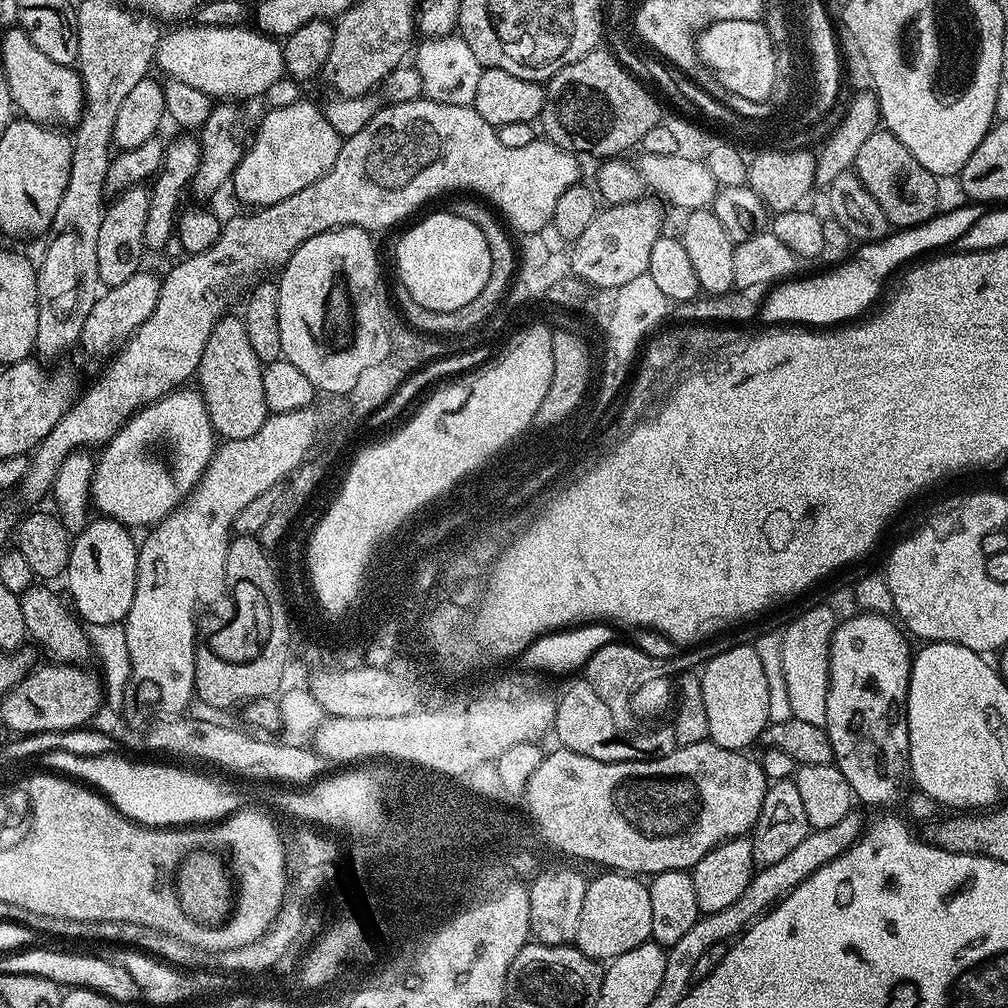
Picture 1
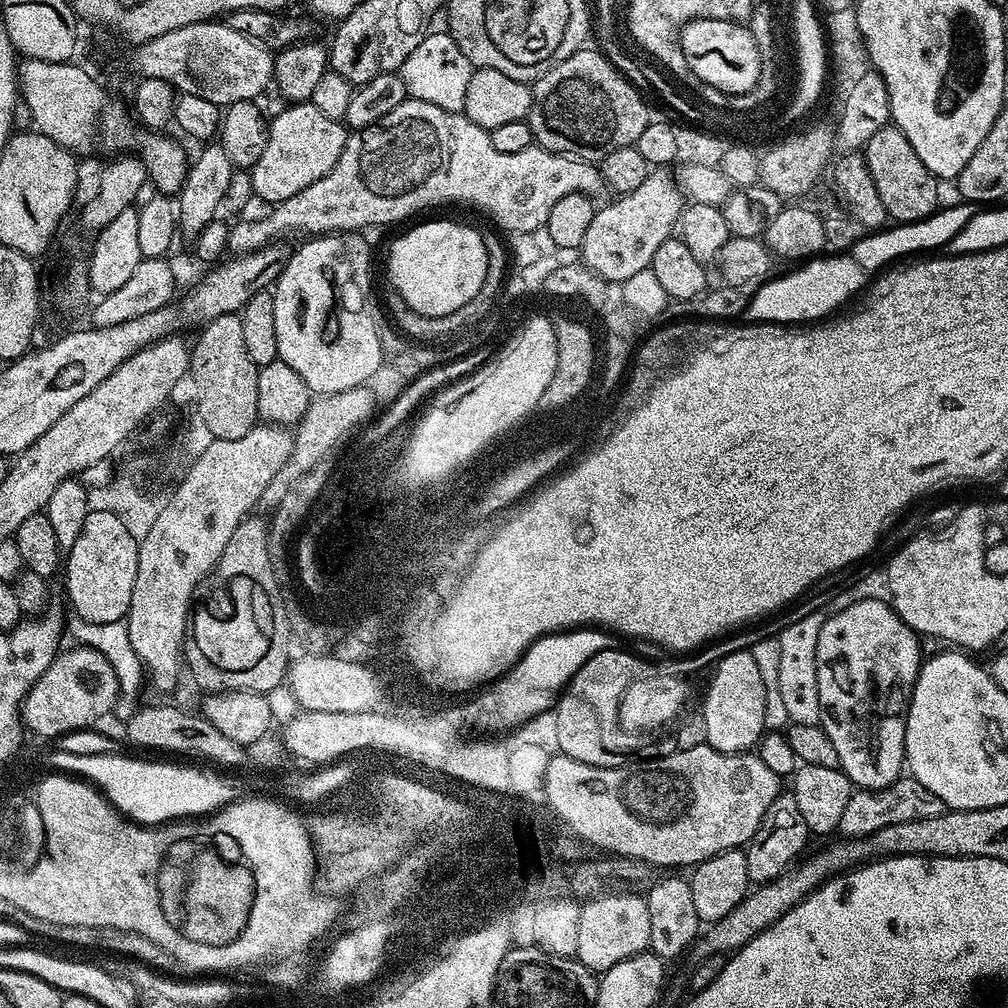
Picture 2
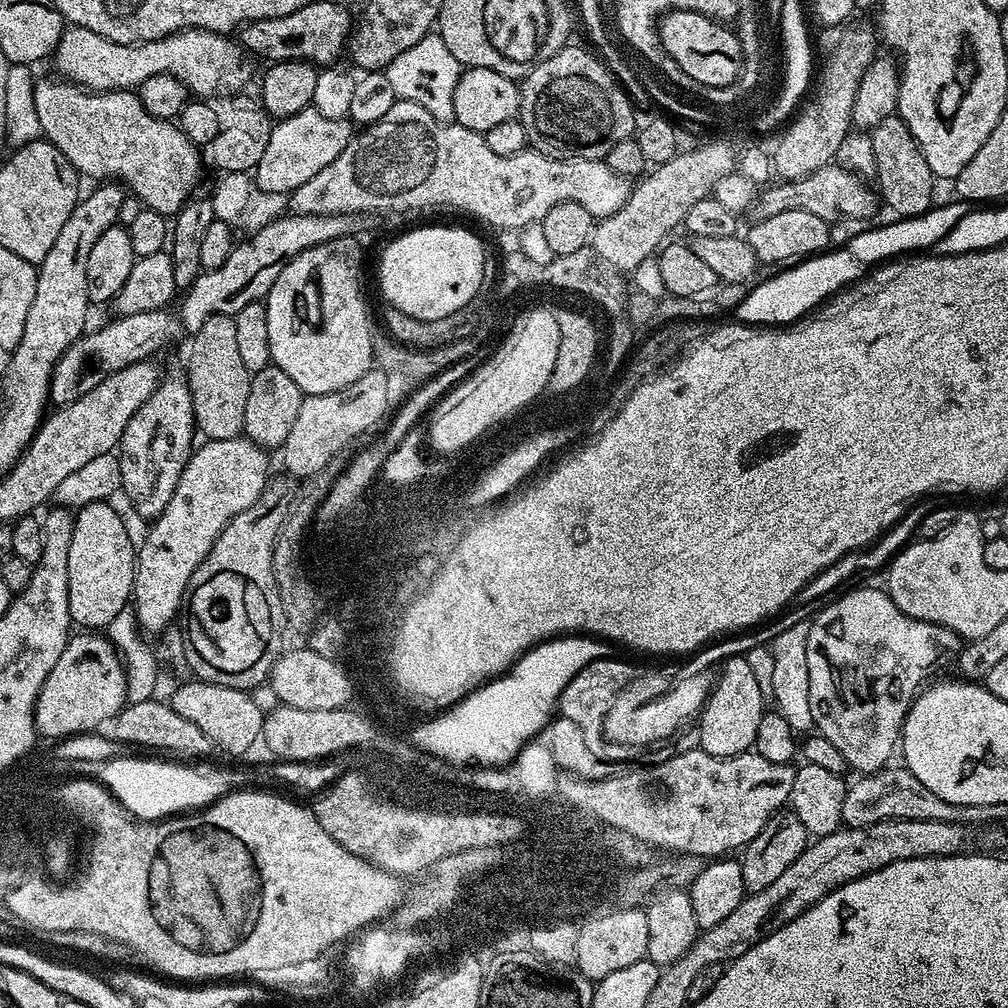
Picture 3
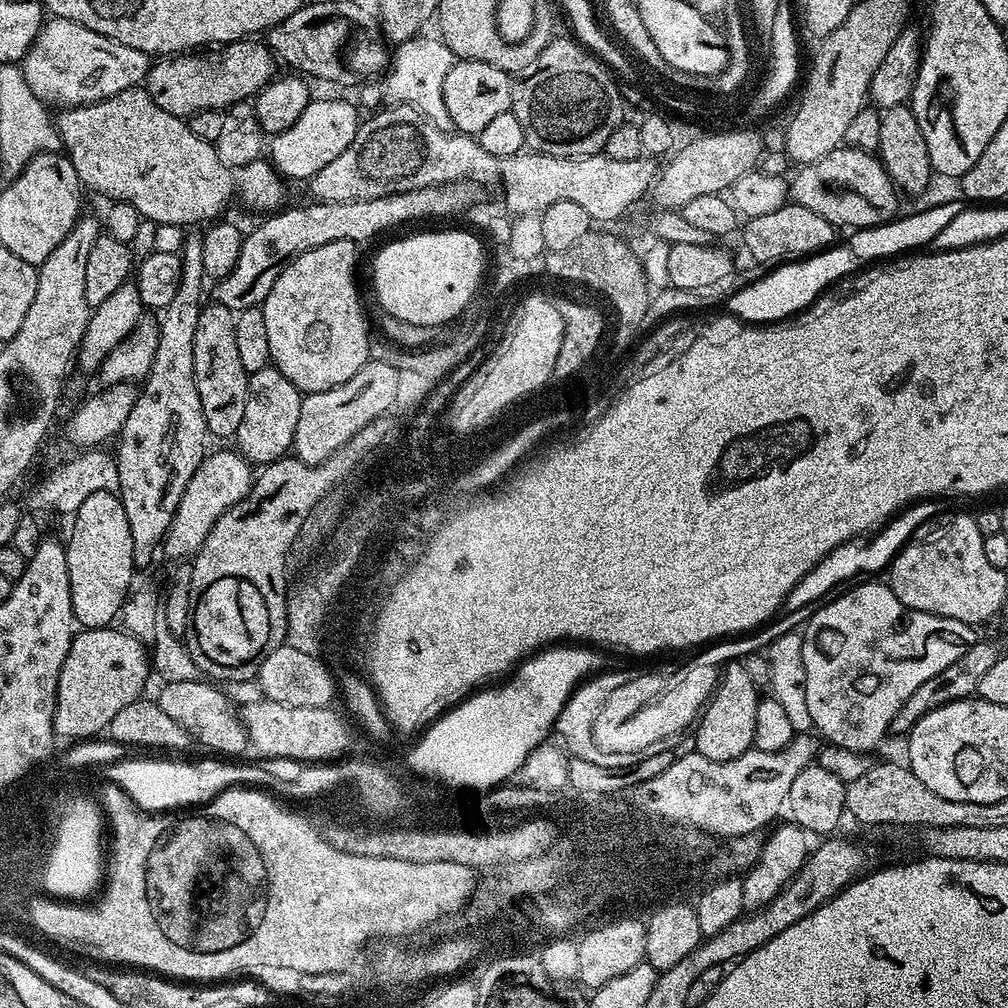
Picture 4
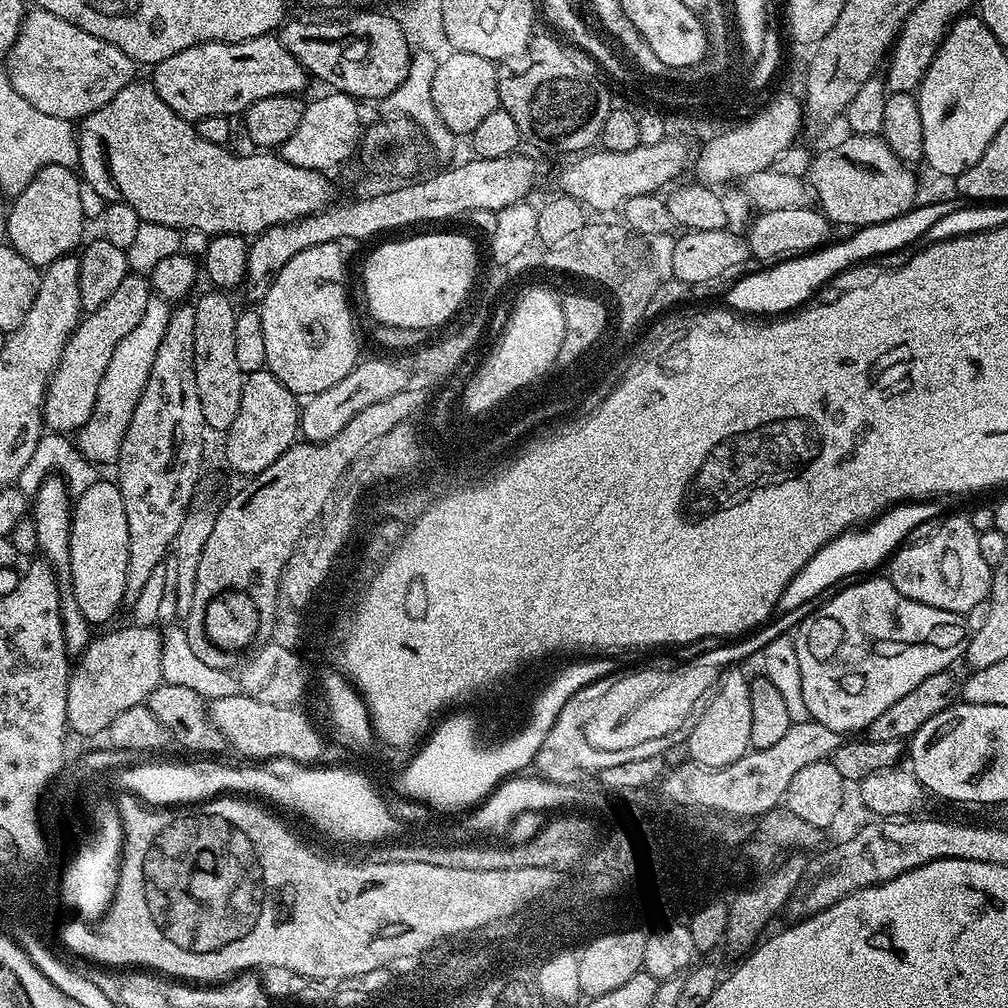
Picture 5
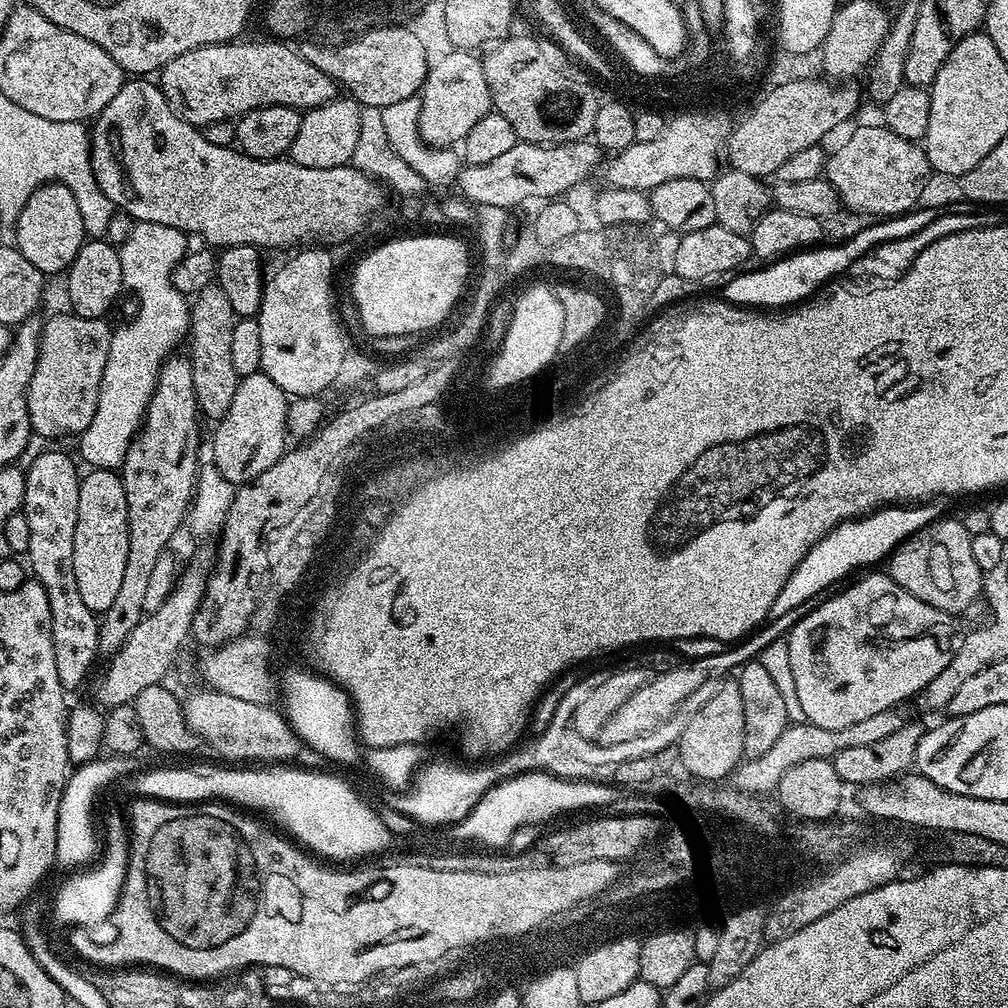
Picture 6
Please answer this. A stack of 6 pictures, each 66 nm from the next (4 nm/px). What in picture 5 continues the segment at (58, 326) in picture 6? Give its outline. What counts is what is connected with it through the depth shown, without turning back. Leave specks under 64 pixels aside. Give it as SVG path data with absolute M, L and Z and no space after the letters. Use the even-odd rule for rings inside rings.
M130 274L122 280L121 285L106 298L98 311L85 315L79 327L72 332L62 352L62 358L55 368L51 382L48 384L47 394L44 395L43 416L44 425L53 433L77 433L89 418L93 416L96 405L98 386L102 376L110 364L118 342L142 318L148 309L148 301L153 299L154 293L149 281L140 274Z

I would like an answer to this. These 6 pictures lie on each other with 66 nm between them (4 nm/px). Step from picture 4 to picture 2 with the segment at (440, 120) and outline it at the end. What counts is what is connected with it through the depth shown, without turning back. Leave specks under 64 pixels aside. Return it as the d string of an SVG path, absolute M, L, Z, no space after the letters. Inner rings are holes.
M440 30L424 36L398 73L411 99L430 102L448 112L461 112L465 104L466 87L469 86L473 71L472 64L462 54L452 36L447 31Z

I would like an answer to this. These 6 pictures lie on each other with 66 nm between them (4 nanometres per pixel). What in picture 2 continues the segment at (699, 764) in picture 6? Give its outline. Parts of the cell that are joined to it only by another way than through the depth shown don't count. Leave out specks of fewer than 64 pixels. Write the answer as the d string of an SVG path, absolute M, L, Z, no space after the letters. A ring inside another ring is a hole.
M748 650L726 654L715 662L711 672L702 709L706 743L719 752L744 754L755 749L766 731L763 724L766 688L754 659Z

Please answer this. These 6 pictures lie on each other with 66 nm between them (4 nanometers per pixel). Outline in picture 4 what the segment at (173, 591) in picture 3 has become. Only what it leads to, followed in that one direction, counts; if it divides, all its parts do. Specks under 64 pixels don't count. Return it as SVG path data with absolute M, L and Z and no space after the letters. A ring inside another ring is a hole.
M216 452L205 455L204 461L194 470L194 478L186 486L182 494L182 502L178 502L178 510L174 514L174 522L170 522L170 530L164 535L162 552L173 562L183 561L196 555L202 542L206 542L206 534L214 526L214 522L230 506L234 506L252 489L254 479L253 465L249 464L239 452Z

